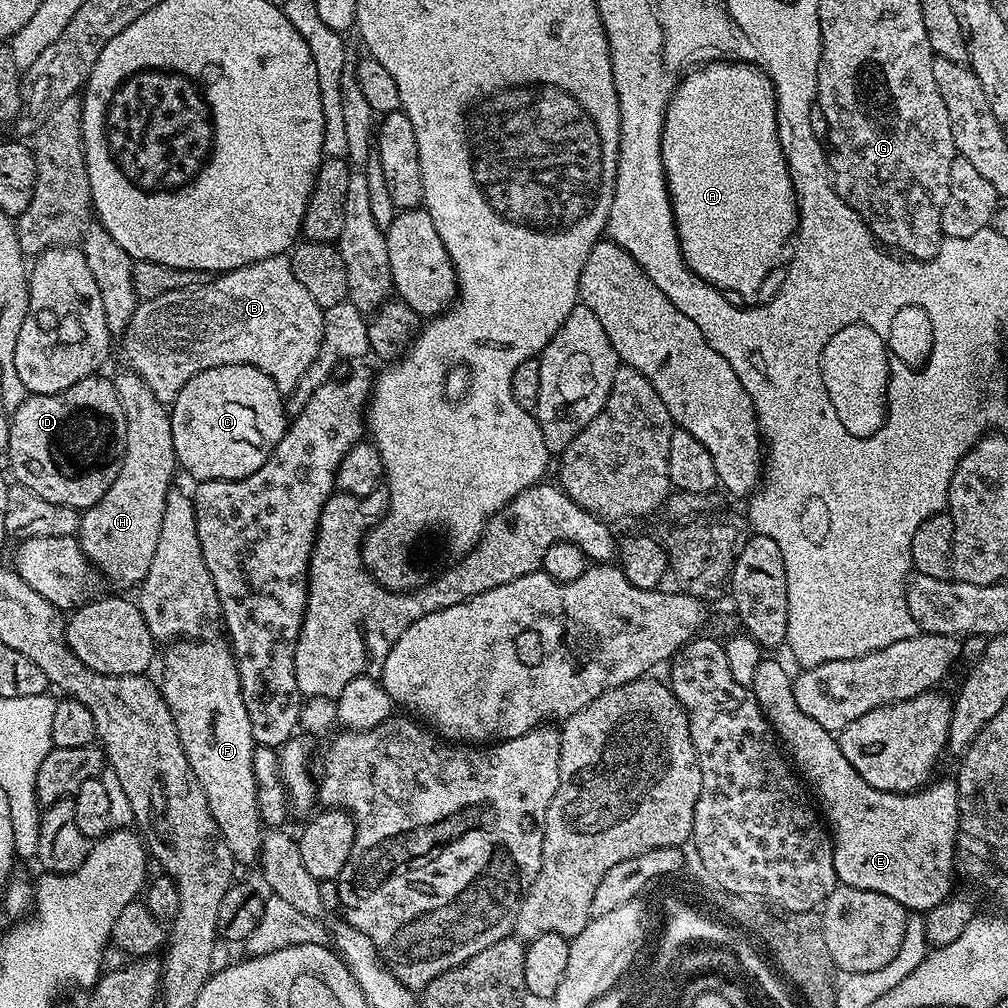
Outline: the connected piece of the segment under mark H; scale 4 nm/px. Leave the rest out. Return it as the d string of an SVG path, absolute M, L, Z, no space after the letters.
M123 370L117 376L114 376L114 383L116 385L116 393L118 394L118 402L122 406L122 414L126 414L126 446L124 447L124 457L122 458L122 466L118 470L118 478L114 478L114 482L110 486L110 490L106 490L106 494L102 494L102 498L98 502L94 502L94 506L83 509L80 517L80 531L78 539L80 541L80 548L84 552L84 557L88 559L89 564L96 569L101 577L104 576L112 584L117 584L117 589L128 590L131 586L139 585L140 581L146 578L146 574L150 570L150 561L154 559L154 550L158 546L158 533L162 530L162 514L168 505L168 493L173 487L172 475L178 472L178 465L176 463L176 451L174 450L174 438L172 437L172 417L169 409L166 407L165 401L160 400L148 386L139 374L131 370Z

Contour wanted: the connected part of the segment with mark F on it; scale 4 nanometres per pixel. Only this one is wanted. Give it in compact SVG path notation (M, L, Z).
M181 638L165 647L168 649L164 652L164 701L172 711L190 770L194 770L194 778L198 778L206 794L210 814L214 822L218 822L218 830L222 838L226 838L230 854L237 865L255 865L266 831L258 814L254 782L252 755L257 742L252 736L250 718L242 702L236 655L227 639L207 640L197 642L192 638Z

